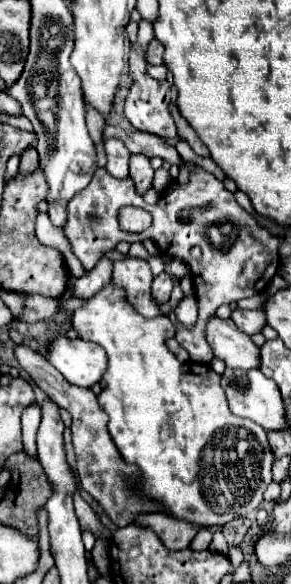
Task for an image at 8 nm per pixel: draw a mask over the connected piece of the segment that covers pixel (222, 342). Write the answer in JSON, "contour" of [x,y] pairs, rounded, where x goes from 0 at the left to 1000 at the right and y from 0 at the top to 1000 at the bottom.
{"contour":[[[735,541],[708,575],[742,610],[763,613],[784,630],[893,630],[893,596],[873,592],[866,579],[825,568],[797,548],[756,548]]]}

